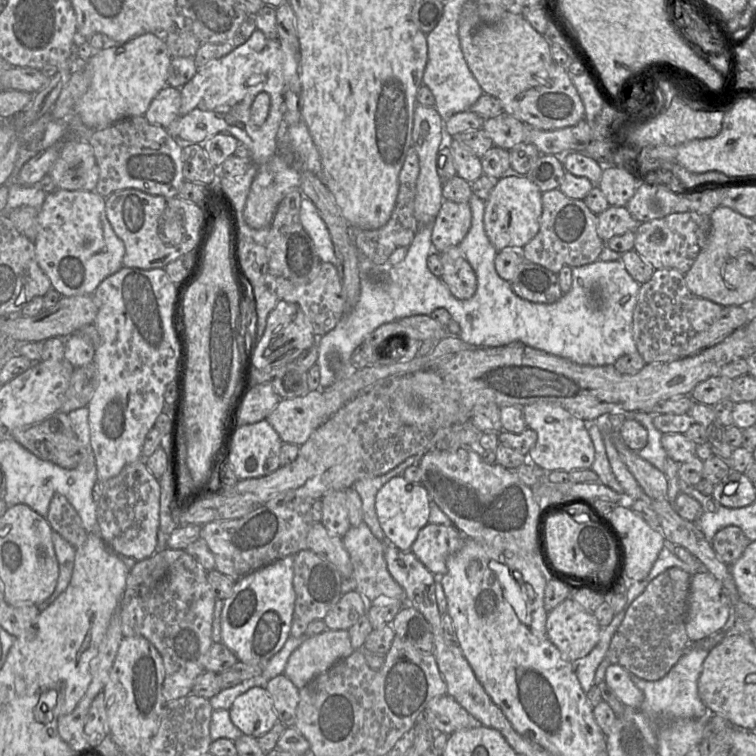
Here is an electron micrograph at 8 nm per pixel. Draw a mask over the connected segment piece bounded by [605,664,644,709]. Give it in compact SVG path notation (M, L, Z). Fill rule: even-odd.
M611 664L605 673L605 683L616 697L632 709L640 709L644 695L631 680L631 673L617 664Z

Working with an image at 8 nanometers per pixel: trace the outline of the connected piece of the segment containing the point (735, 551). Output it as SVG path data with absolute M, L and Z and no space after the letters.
M738 526L719 530L711 540L716 555L727 565L737 561L749 544L749 539Z

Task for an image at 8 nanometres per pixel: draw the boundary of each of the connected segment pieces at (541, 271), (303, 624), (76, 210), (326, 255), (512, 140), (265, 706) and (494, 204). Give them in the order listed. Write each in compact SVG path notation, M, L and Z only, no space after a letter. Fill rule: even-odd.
M528 261L518 267L511 287L518 297L533 303L552 304L563 295L557 274Z
M310 549L301 550L294 555L293 587L296 599L290 630L291 636L301 636L312 621L325 618L342 596L341 582L342 576L336 567Z
M56 189L46 195L44 203L38 210L37 235L33 242L37 262L49 278L52 288L62 297L93 295L105 278L123 267L125 245L107 219L105 201L106 198L95 191Z
M302 196L299 219L302 227L311 238L321 262L337 265L333 243L329 231L313 202Z
M503 112L497 117L485 119L482 129L494 146L509 150L521 142L528 141L528 127L531 126Z
M255 686L239 695L229 709L233 724L244 735L261 737L278 722L273 700L266 687Z
M509 170L499 178L485 201L484 228L491 244L498 250L521 250L539 231L542 192L527 176Z

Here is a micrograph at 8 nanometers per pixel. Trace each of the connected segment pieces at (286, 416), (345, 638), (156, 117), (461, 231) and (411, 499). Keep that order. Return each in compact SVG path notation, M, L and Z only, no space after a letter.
M310 390L306 395L280 399L266 420L283 443L303 445L311 434L327 420L322 390Z
M327 629L310 637L293 651L284 674L301 689L353 651L348 630Z
M165 85L152 100L143 116L149 123L166 129L178 118L180 107L180 88Z
M444 199L432 226L431 241L437 253L458 246L471 226L469 203L455 203Z
M402 475L395 476L378 491L375 507L385 541L391 542L402 551L411 551L419 531L429 523L430 496L425 486L407 481Z

